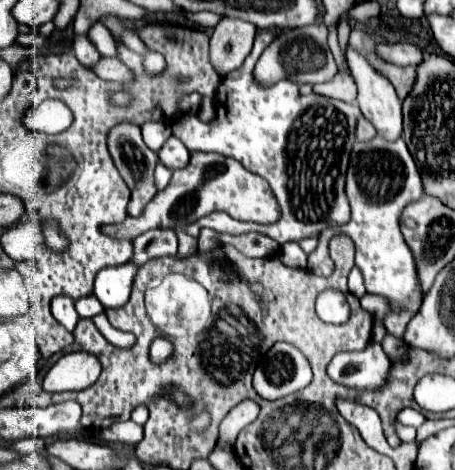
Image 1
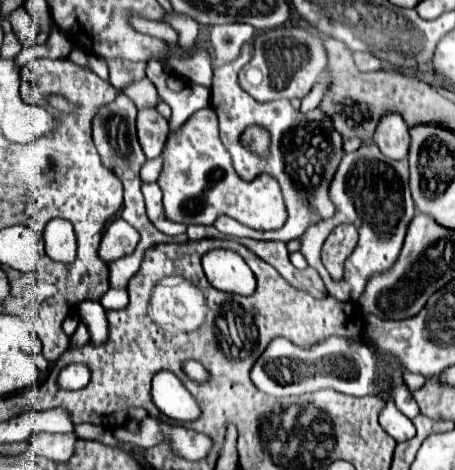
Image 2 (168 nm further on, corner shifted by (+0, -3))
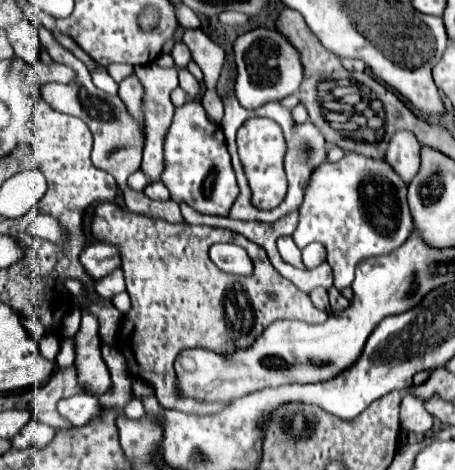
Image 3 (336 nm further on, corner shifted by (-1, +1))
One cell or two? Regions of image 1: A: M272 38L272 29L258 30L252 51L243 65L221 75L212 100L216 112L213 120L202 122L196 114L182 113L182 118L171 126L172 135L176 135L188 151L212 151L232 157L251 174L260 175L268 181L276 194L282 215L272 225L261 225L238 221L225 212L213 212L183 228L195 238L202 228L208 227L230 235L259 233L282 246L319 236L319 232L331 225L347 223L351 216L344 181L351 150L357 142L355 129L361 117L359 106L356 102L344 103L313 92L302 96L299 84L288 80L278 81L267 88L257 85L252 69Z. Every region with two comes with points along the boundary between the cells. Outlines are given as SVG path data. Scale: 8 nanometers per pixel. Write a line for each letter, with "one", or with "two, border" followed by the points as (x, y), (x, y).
A: one

